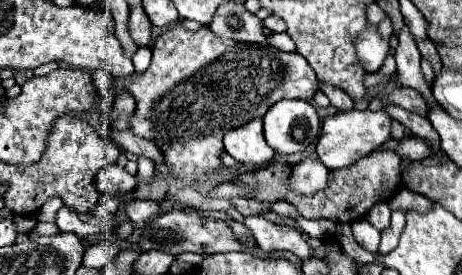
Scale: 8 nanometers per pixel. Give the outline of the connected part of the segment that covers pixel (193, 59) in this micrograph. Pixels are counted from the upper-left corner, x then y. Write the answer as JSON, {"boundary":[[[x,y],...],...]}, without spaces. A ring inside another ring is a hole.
{"boundary":[[[178,23],[166,29],[154,41],[150,67],[142,75],[132,73],[128,77],[113,77],[111,90],[114,95],[118,91],[126,91],[134,97],[136,109],[134,115],[128,119],[130,131],[158,145],[158,149],[164,153],[164,163],[170,177],[180,183],[196,183],[206,179],[220,179],[216,177],[216,173],[220,173],[222,169],[220,155],[224,153],[224,133],[228,133],[230,129],[238,129],[256,117],[262,117],[268,107],[280,99],[312,99],[318,91],[318,83],[312,67],[298,53],[282,53],[266,43],[248,45],[228,39],[216,39],[212,31],[208,31],[208,27],[202,27],[194,33],[186,31]]]}

